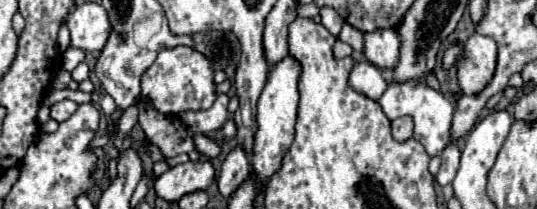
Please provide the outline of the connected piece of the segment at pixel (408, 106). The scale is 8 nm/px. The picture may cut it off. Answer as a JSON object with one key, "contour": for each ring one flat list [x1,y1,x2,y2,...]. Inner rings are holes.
{"contour":[[406,82,406,84,390,84,388,90,382,94,382,98,378,100,378,104,382,106,384,114,390,120,396,120,404,114,414,118,414,138,426,148,428,156,440,156,442,150,446,148,446,144,452,140,452,116,456,110,456,104,450,102,448,98,442,96,442,92,426,88,420,82]]}

